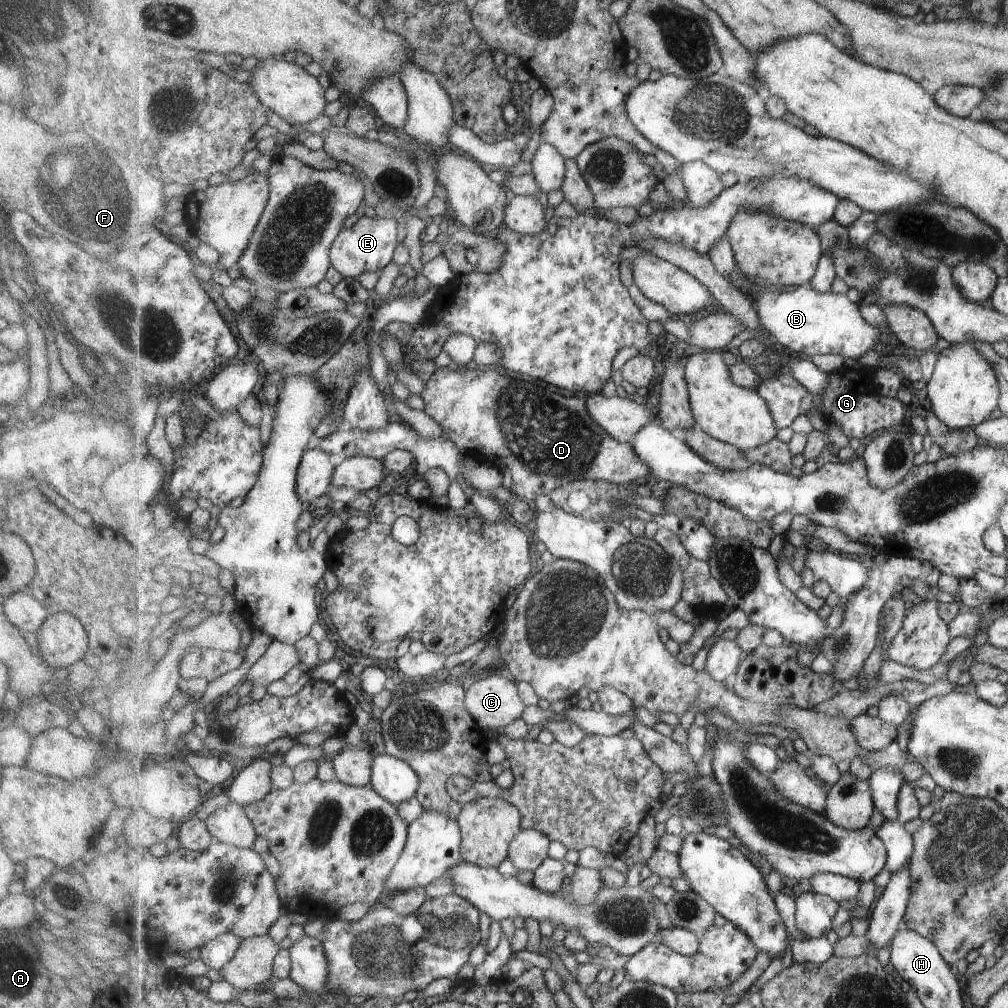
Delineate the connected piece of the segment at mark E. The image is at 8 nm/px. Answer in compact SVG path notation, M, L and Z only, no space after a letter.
M360 218L351 228L345 228L335 240L330 252L332 267L342 277L359 278L365 273L383 270L393 263L397 242L397 220L387 218Z

